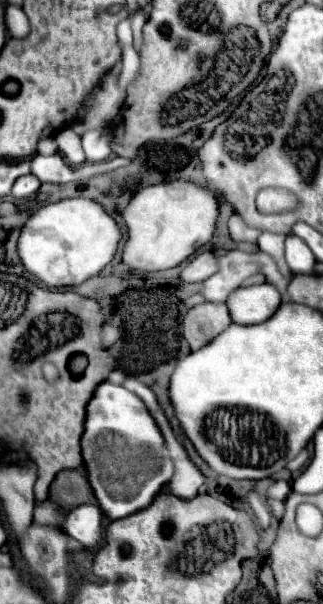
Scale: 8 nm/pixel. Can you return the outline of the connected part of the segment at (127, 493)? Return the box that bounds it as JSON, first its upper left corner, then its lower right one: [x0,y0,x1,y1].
[80,382,174,520]

